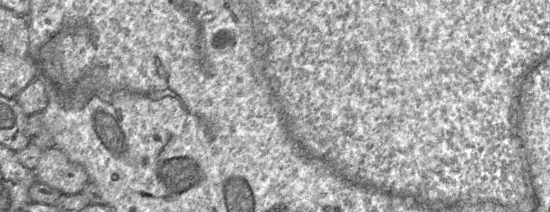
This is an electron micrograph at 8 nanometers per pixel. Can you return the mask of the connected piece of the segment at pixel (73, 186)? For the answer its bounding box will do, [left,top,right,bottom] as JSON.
[34,147,90,194]

